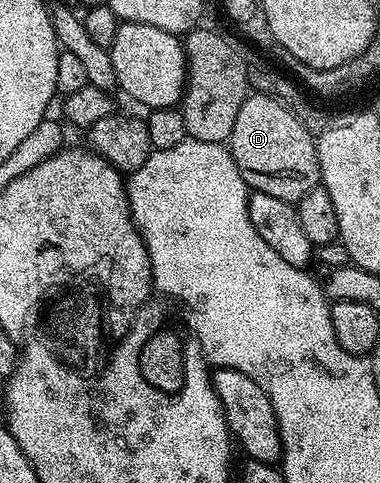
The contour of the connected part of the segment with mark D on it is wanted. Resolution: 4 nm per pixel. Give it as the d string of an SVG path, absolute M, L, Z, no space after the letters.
M251 92L248 93L245 104L241 104L241 112L237 112L237 120L233 124L233 132L229 139L229 149L241 176L252 191L260 190L269 196L277 196L277 200L294 204L301 196L305 196L305 192L320 185L319 157L315 151L315 143L316 139L311 131L278 98Z

